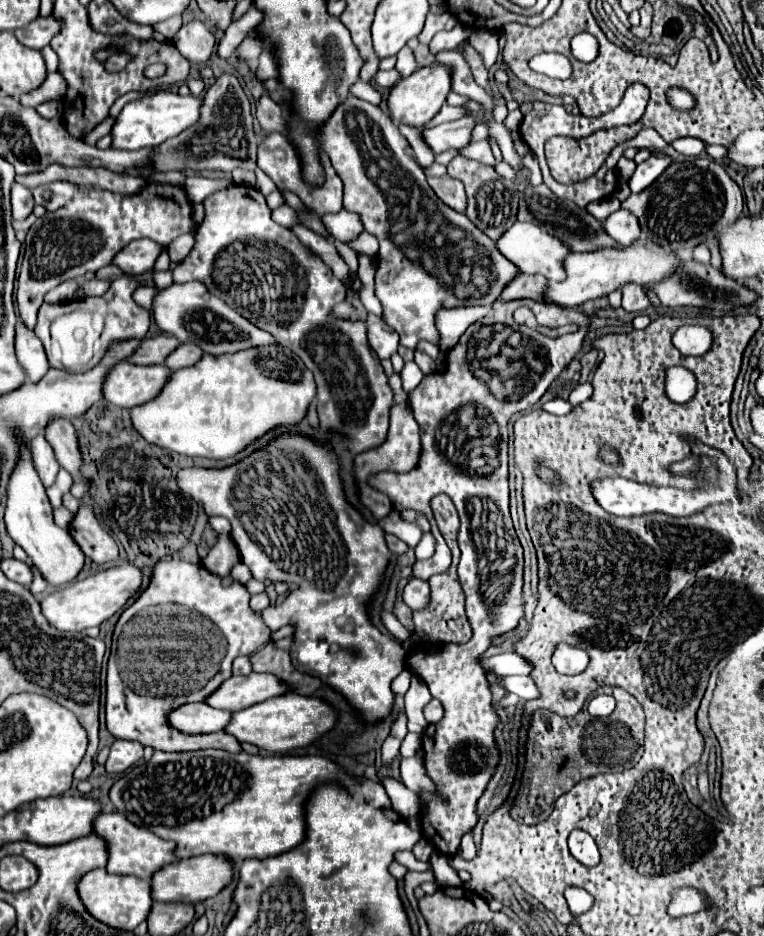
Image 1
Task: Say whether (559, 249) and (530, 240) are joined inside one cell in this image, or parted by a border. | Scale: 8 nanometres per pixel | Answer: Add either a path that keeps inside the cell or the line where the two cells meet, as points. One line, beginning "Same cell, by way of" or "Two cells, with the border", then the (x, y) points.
Same cell, by way of (544, 246)

